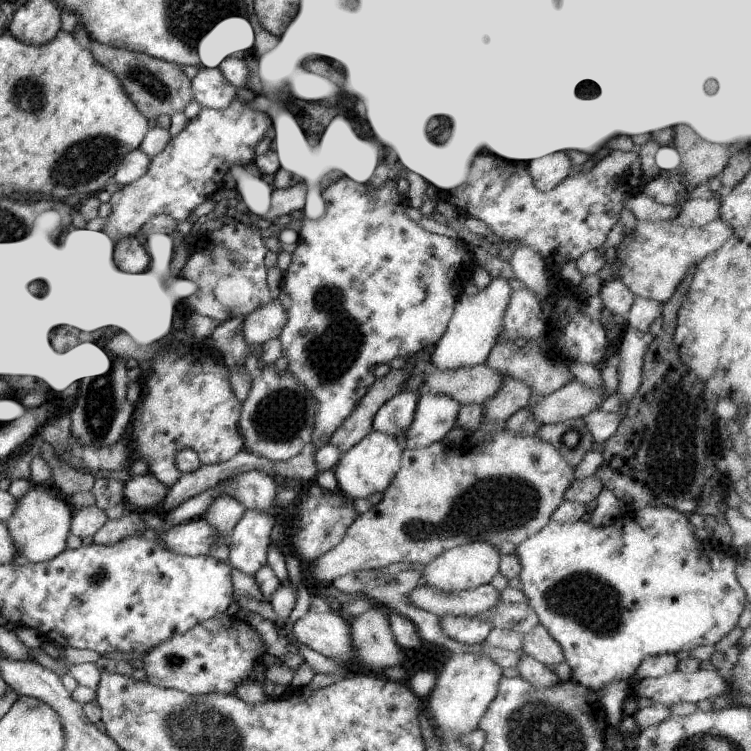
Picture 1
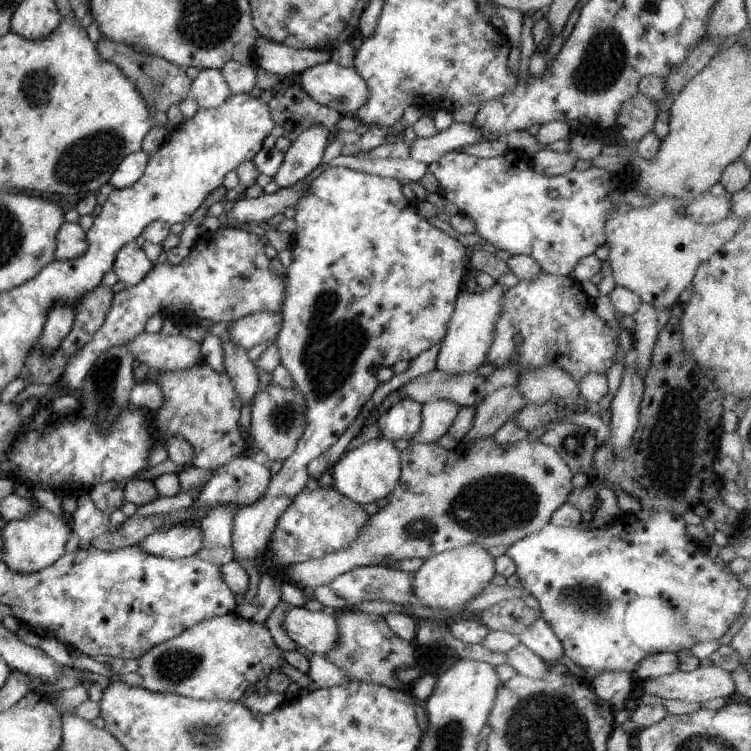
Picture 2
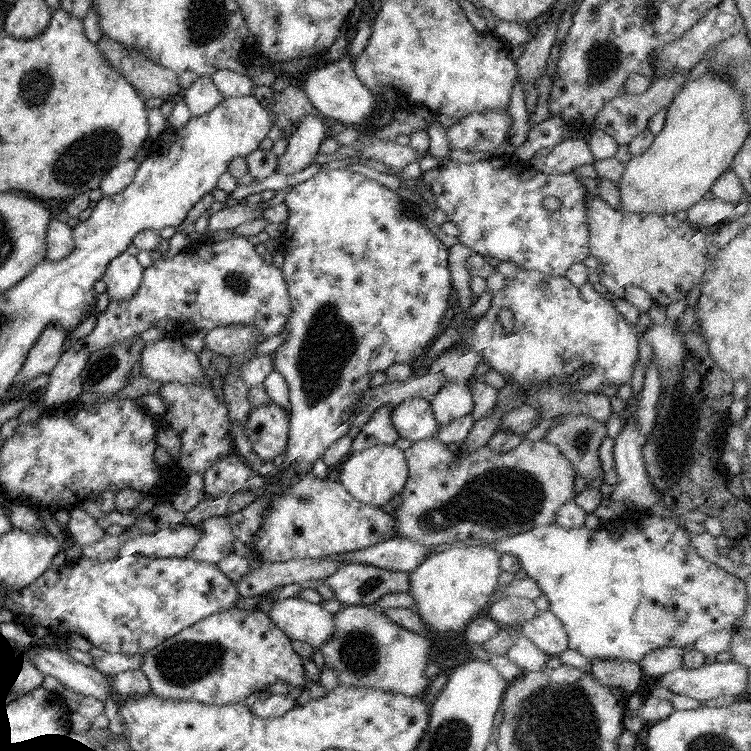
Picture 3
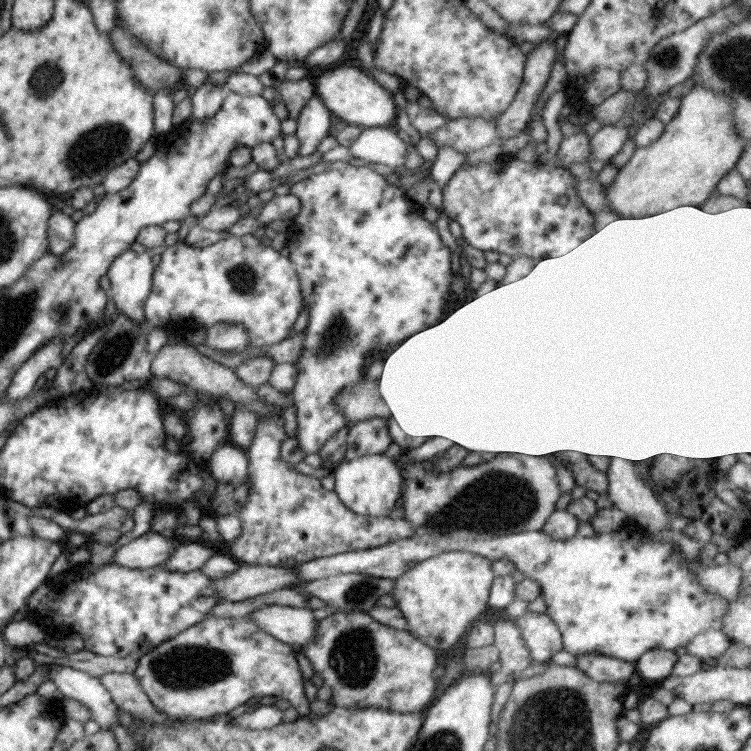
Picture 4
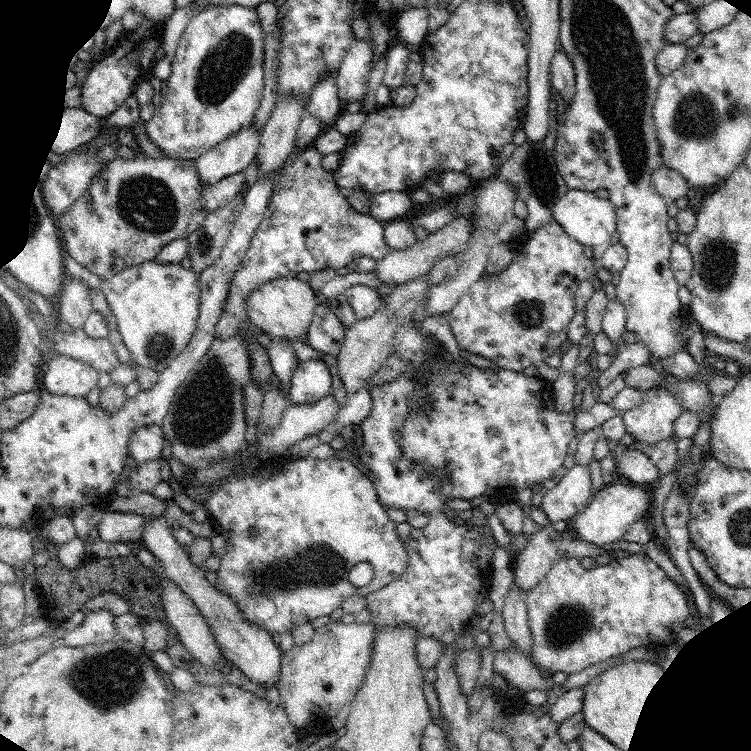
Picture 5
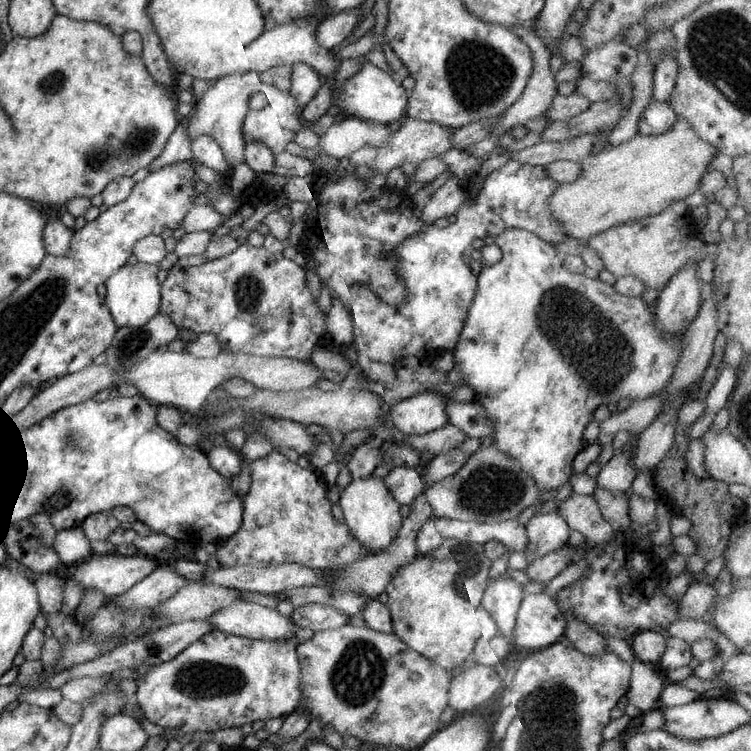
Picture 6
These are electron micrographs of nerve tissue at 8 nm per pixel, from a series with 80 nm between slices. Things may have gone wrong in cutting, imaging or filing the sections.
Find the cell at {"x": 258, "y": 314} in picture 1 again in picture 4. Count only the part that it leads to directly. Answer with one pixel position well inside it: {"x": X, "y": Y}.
{"x": 227, "y": 338}

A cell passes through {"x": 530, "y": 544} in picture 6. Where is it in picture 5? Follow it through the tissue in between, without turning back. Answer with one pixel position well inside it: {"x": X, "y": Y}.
{"x": 147, "y": 444}

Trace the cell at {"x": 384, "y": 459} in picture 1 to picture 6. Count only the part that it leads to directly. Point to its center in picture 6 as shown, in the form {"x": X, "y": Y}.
{"x": 373, "y": 516}

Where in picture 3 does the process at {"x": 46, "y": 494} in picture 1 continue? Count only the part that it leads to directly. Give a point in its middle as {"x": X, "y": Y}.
{"x": 17, "y": 557}

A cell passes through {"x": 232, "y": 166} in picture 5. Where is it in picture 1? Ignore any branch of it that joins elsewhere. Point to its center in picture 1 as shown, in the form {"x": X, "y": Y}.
{"x": 328, "y": 634}

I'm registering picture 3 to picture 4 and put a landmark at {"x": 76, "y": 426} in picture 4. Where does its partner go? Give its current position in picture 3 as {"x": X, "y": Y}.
{"x": 69, "y": 430}

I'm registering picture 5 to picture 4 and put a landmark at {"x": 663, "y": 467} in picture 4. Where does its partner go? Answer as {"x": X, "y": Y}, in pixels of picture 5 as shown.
{"x": 144, "y": 569}

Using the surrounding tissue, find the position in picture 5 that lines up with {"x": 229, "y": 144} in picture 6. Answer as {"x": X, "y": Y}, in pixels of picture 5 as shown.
{"x": 661, "y": 378}

